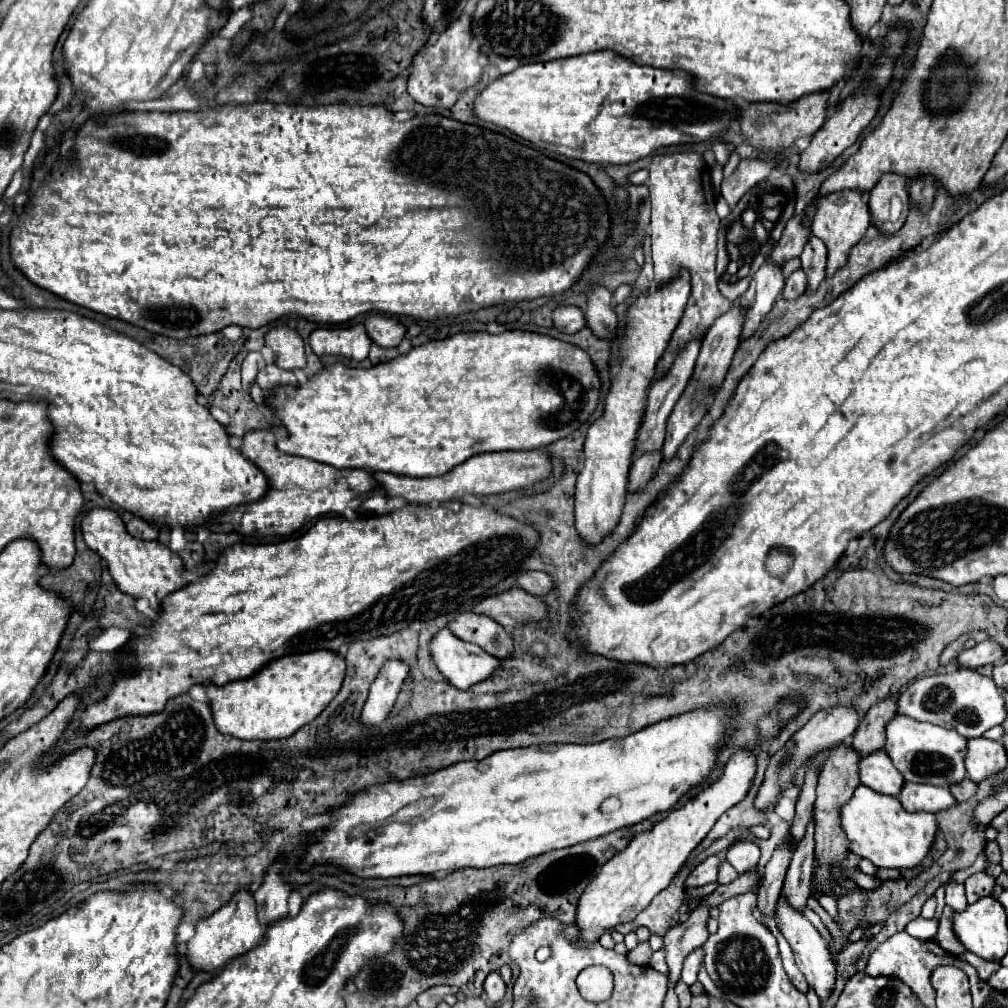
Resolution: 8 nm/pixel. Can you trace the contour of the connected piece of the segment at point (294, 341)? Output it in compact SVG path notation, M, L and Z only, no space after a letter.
M279 324L265 334L267 346L275 352L275 364L285 370L305 368L305 346L297 330Z

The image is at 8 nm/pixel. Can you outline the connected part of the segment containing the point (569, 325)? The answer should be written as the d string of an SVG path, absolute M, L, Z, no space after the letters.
M557 306L551 314L553 326L563 334L575 334L585 326L585 316L577 306Z

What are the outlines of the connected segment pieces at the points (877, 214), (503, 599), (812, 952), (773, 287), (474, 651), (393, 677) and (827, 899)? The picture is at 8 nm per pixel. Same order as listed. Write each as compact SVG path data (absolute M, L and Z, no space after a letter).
M899 174L883 176L879 184L869 192L871 218L879 232L893 234L897 232L909 214L909 192L907 178Z
M511 588L507 592L489 596L475 604L477 614L485 614L501 624L505 630L513 630L521 624L521 620L543 620L547 616L547 608L543 602L521 588Z
M783 896L775 904L775 920L777 920L779 932L789 942L789 946L791 946L791 950L795 954L795 962L797 962L799 970L803 972L807 984L811 984L815 988L817 996L825 1002L829 998L833 986L835 986L835 964L833 964L833 958L831 958L827 942L821 938L817 928L797 908L791 908L791 904Z
M767 258L765 264L759 268L759 272L755 272L749 290L739 298L747 310L747 320L745 320L741 338L749 338L755 332L755 328L771 310L773 302L781 296L783 284L785 284L785 278L781 272L781 264Z
M447 628L431 638L429 652L443 678L459 690L467 690L501 668L501 662L495 656L489 656L475 644L459 640Z
M399 660L385 662L383 668L379 670L377 678L371 684L361 722L373 724L373 726L381 724L387 718L387 714L391 712L395 698L397 698L401 686L405 684L407 676L409 676L409 664L399 662Z
M813 888L811 892L813 892L813 896L819 900L819 904L821 904L821 906L831 914L831 916L837 918L837 902L835 902L835 898L829 896L829 894L821 894L821 892L817 892L815 888Z

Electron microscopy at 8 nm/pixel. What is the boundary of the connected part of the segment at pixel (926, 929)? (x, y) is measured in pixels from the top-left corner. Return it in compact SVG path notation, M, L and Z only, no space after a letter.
M915 918L913 922L907 924L905 928L911 936L923 938L923 940L933 940L937 934L937 920L925 920L925 918Z

